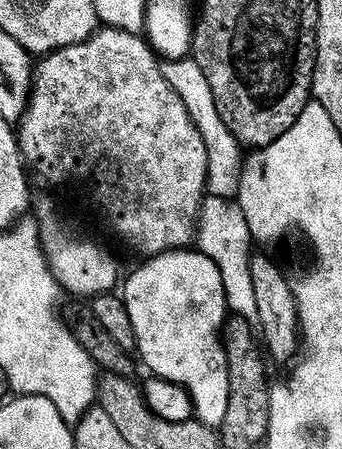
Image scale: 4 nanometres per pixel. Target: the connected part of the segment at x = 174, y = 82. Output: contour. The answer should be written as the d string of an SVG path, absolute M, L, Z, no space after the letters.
M184 57L164 60L160 64L160 70L183 101L183 105L187 107L196 129L203 135L204 145L208 149L207 179L205 180L208 196L236 198L239 191L243 153L241 146L231 135L226 124L219 119L219 113L215 110L214 96L211 94L211 87L207 84L207 77L202 68L195 63L192 57Z

